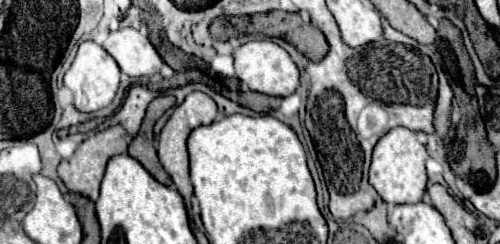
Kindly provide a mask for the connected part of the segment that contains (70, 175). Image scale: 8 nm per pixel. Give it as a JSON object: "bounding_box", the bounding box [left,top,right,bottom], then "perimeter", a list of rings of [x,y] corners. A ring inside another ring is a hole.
{"bounding_box":[59,125,129,201],"perimeter":[[[113,125],[105,131],[99,131],[99,133],[93,133],[91,137],[87,137],[79,149],[75,151],[75,155],[71,159],[63,159],[61,165],[59,165],[59,177],[61,181],[65,183],[65,187],[69,189],[69,193],[77,193],[77,195],[83,195],[91,201],[95,201],[99,197],[99,185],[101,185],[101,179],[103,179],[103,173],[105,173],[105,167],[107,167],[107,161],[115,155],[121,155],[121,153],[127,153],[127,147],[129,147],[129,135],[125,133],[125,129],[121,125]]]}

